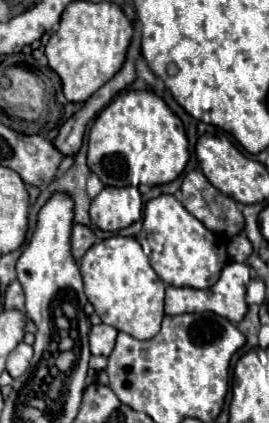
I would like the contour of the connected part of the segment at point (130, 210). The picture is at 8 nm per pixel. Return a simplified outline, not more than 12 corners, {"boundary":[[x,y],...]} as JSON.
{"boundary":[[103,188],[91,202],[97,228],[117,232],[141,218],[137,188]]}

